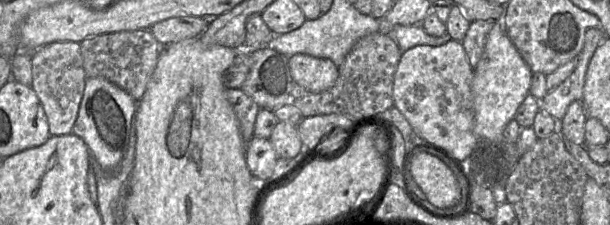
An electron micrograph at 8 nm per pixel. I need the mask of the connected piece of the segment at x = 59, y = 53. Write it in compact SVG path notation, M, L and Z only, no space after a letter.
M55 41L32 51L32 83L47 116L51 135L72 133L85 89L85 73L81 46L75 41Z

